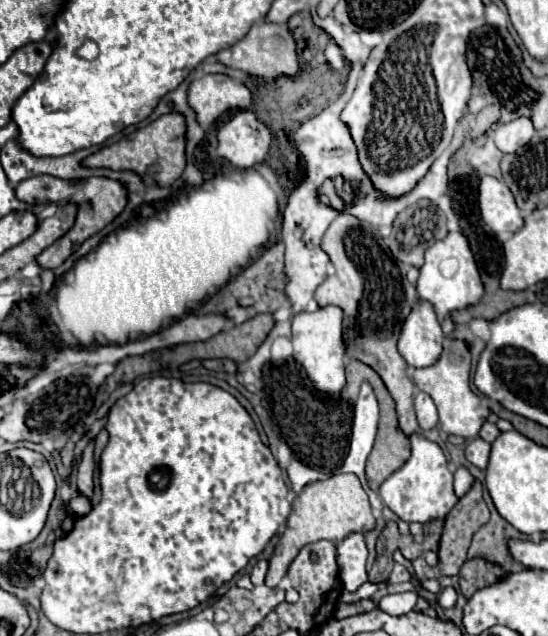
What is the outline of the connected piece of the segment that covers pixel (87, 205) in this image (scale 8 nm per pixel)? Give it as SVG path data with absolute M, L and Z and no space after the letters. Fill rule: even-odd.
M36 175L36 177L28 177L28 179L20 181L16 185L16 195L20 197L20 201L26 201L26 203L30 203L30 197L48 197L46 201L62 201L64 197L70 197L70 201L74 201L78 205L78 217L76 217L74 227L64 237L60 237L60 241L56 241L54 245L44 249L44 253L40 253L40 257L36 259L38 265L44 265L44 269L60 267L72 255L72 251L78 245L82 245L94 233L102 231L110 221L114 221L124 211L124 207L128 203L126 185L122 185L120 181L108 179L108 177L64 181L64 179L58 179L58 177L52 177L52 175ZM52 197L56 197L56 199L52 199Z

